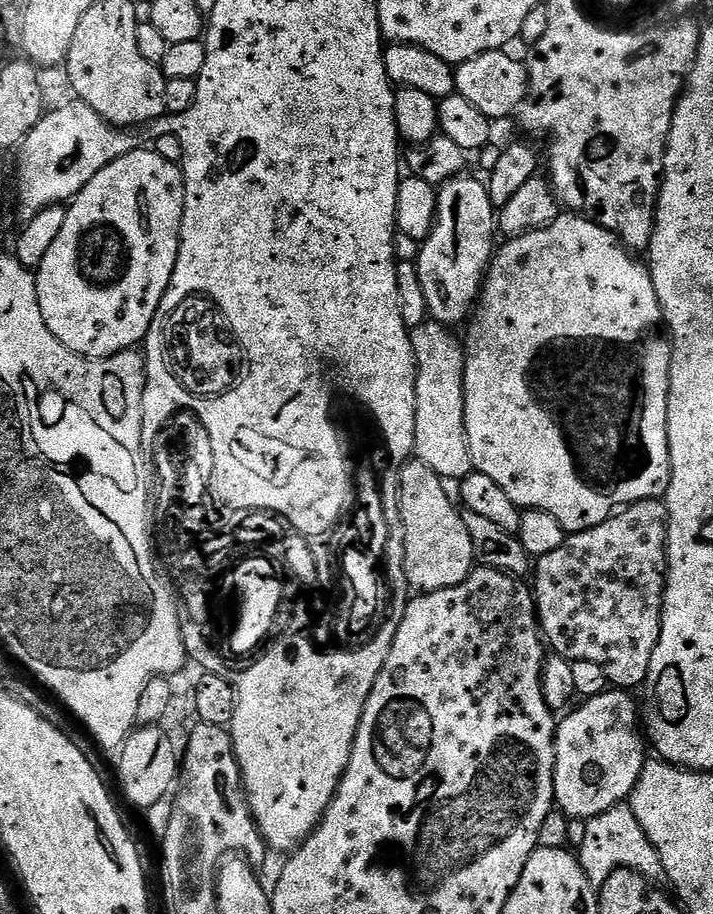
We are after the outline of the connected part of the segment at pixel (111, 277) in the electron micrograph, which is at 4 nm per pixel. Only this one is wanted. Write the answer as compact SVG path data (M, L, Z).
M154 150L144 151L127 153L124 157L110 162L71 199L67 205L68 213L66 223L62 225L62 231L59 232L57 240L51 244L50 250L46 250L46 258L42 258L39 268L35 269L38 306L42 306L42 319L46 322L46 326L50 326L50 334L54 334L54 338L58 338L62 346L66 346L74 354L85 356L88 360L108 360L120 352L143 345L144 337L147 336L152 325L152 319L158 315L165 303L170 278L174 274L174 266L180 249L180 227L184 217L184 174L180 164L166 162L166 158L162 158Z

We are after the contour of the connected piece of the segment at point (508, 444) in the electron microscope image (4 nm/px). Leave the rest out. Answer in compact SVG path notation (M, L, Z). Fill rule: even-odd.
M561 214L545 228L505 239L495 249L492 263L488 266L488 275L484 278L484 287L480 289L480 298L474 308L474 319L467 325L464 413L473 469L498 482L498 486L510 494L521 510L540 508L546 514L554 514L568 534L598 526L614 511L635 504L637 500L663 497L670 486L672 463L668 445L668 395L672 344L661 330L660 303L652 275L648 273L648 265L641 261L639 264L632 256L635 255L624 247L623 242L601 224L579 214Z

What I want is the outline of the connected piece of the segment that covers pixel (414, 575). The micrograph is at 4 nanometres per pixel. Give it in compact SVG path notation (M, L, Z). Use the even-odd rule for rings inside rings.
M412 458L400 470L400 514L404 528L404 569L409 589L417 593L437 592L450 586L458 586L474 570L476 555L474 542L470 542L470 534L466 530L466 522L460 517L461 509L448 497L445 481L440 479L430 466Z

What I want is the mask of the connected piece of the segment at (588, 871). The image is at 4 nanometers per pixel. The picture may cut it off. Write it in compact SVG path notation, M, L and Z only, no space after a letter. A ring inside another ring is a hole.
M629 803L611 807L603 814L598 814L587 821L585 841L577 849L576 857L592 886L599 888L610 874L620 868L628 868L653 882L666 878L665 868L661 864L661 856L654 850L653 844L646 837L646 832L634 816Z

